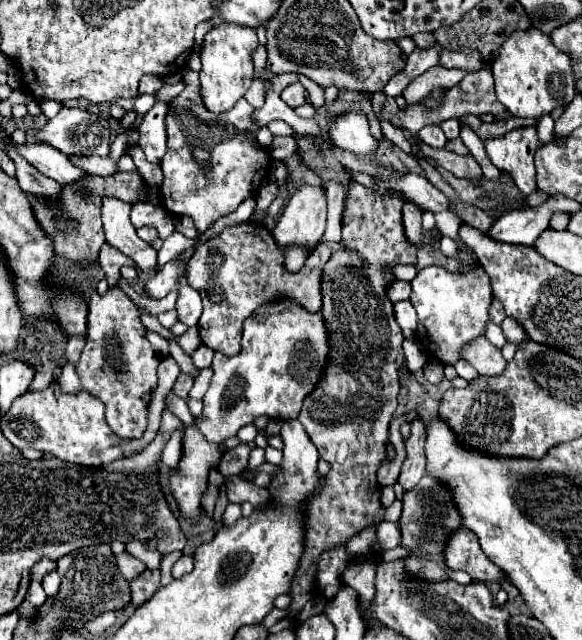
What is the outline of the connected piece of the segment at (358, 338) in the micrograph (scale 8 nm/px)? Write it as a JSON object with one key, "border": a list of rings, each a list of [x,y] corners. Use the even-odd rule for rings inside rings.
{"border":[[[350,181],[348,195],[344,201],[342,213],[342,245],[344,253],[332,255],[322,269],[322,317],[328,331],[328,361],[324,371],[320,373],[318,385],[304,399],[298,421],[304,431],[316,445],[322,459],[326,459],[332,469],[326,475],[326,487],[322,495],[310,499],[310,511],[306,513],[306,551],[302,555],[302,563],[294,575],[292,583],[292,605],[290,609],[300,613],[308,599],[314,595],[314,581],[318,571],[318,559],[324,551],[342,547],[352,535],[362,531],[366,525],[376,525],[384,517],[384,507],[380,503],[380,487],[376,487],[376,471],[380,467],[380,459],[386,457],[386,441],[390,419],[396,411],[396,397],[400,391],[398,369],[404,363],[402,349],[402,329],[394,319],[394,303],[388,299],[388,287],[396,281],[392,273],[384,273],[386,265],[414,265],[418,247],[408,241],[402,227],[402,207],[404,197],[398,191],[378,193],[370,187],[364,187],[358,181]]]}

